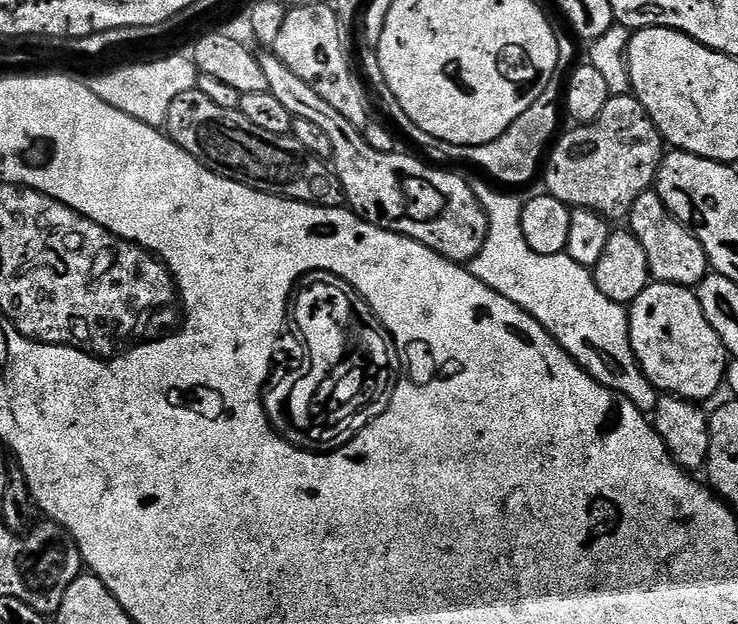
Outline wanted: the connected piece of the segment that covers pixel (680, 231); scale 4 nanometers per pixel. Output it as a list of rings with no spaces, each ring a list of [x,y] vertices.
[[[654,190],[642,193],[626,217],[627,227],[642,242],[646,250],[648,274],[661,284],[680,284],[683,288],[699,285],[709,275],[710,265],[704,247],[685,224],[678,222]]]

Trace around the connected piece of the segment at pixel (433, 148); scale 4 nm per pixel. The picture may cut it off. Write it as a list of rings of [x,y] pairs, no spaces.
[[[549,90],[538,94],[538,102],[534,102],[534,106],[530,106],[530,110],[526,110],[526,114],[522,114],[522,118],[515,120],[510,126],[510,130],[506,130],[506,134],[502,134],[498,138],[494,138],[494,142],[482,146],[454,146],[450,142],[442,142],[438,138],[418,130],[418,126],[414,126],[414,122],[410,122],[410,118],[406,118],[402,106],[398,106],[398,102],[393,99],[387,101],[388,116],[422,151],[429,152],[436,159],[433,161],[449,160],[452,164],[469,164],[472,168],[481,168],[489,176],[485,176],[489,181],[500,186],[528,184],[535,176],[537,179],[542,168],[542,161],[546,156],[546,149],[553,137],[557,135],[556,100],[558,104],[558,96],[555,96],[554,92]]]

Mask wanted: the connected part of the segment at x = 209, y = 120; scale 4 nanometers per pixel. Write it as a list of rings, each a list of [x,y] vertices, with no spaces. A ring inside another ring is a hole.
[[[183,92],[178,94],[178,98],[174,98],[174,102],[170,102],[166,135],[182,150],[186,150],[186,154],[190,154],[198,163],[222,178],[230,178],[259,192],[268,192],[271,196],[284,196],[288,200],[313,204],[319,208],[338,208],[345,203],[344,191],[335,171],[321,157],[310,154],[310,150],[302,146],[302,142],[298,142],[291,134],[283,136],[258,130],[258,126],[254,126],[254,122],[250,122],[250,118],[246,118],[239,110],[225,110],[210,102],[210,98],[206,98],[206,94],[201,92]]]

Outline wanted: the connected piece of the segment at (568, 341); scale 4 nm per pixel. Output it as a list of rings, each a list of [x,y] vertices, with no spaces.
[[[473,183],[472,193],[484,207],[488,233],[482,250],[470,261],[472,273],[490,290],[530,313],[598,383],[634,402],[640,412],[653,412],[658,393],[644,376],[632,349],[628,308],[606,298],[598,290],[595,275],[574,258],[567,254],[534,254],[522,238],[521,197],[507,196],[507,191],[483,183]]]

